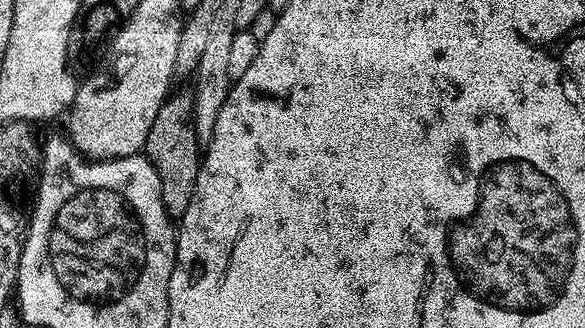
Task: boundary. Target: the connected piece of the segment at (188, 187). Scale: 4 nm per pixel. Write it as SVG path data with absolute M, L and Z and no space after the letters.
M186 88L171 91L160 106L160 114L156 114L156 122L152 122L152 130L148 130L144 149L146 159L152 162L160 178L160 194L166 211L174 218L181 218L188 210L200 171L200 141L194 129L194 95Z

